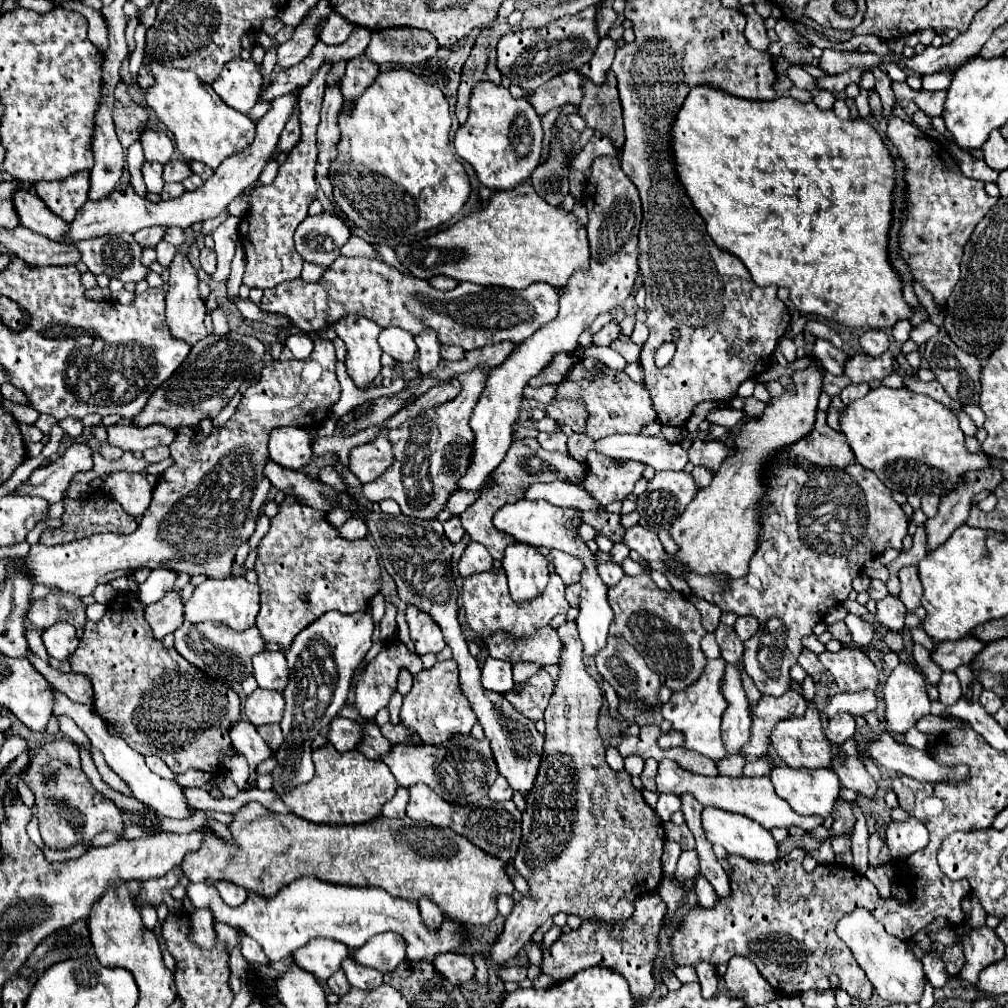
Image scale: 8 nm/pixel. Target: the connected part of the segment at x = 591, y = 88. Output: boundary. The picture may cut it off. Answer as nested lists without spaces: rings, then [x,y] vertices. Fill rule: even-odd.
[[[581,73],[581,89],[583,101],[579,107],[579,115],[585,119],[587,127],[607,135],[613,141],[613,145],[621,151],[625,143],[625,133],[623,133],[619,91],[613,73],[605,75],[603,85],[595,85]]]

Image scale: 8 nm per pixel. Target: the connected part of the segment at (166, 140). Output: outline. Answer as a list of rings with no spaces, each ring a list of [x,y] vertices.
[[[149,129],[141,135],[141,143],[143,143],[145,159],[149,159],[149,161],[167,163],[167,161],[171,161],[173,153],[175,153],[175,145],[165,131]]]

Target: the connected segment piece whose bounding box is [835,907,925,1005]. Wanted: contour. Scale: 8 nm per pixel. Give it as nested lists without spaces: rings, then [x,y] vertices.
[[[855,909],[853,913],[847,913],[835,927],[837,935],[845,941],[845,945],[851,949],[853,957],[873,983],[875,991],[881,999],[887,1003],[919,1003],[925,987],[925,973],[923,963],[913,955],[911,947],[907,947],[907,941],[901,941],[885,931],[885,927],[875,921],[875,917],[865,909]]]

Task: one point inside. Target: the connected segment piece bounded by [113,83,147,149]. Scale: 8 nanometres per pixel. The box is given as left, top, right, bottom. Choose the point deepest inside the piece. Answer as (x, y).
(129, 117)

